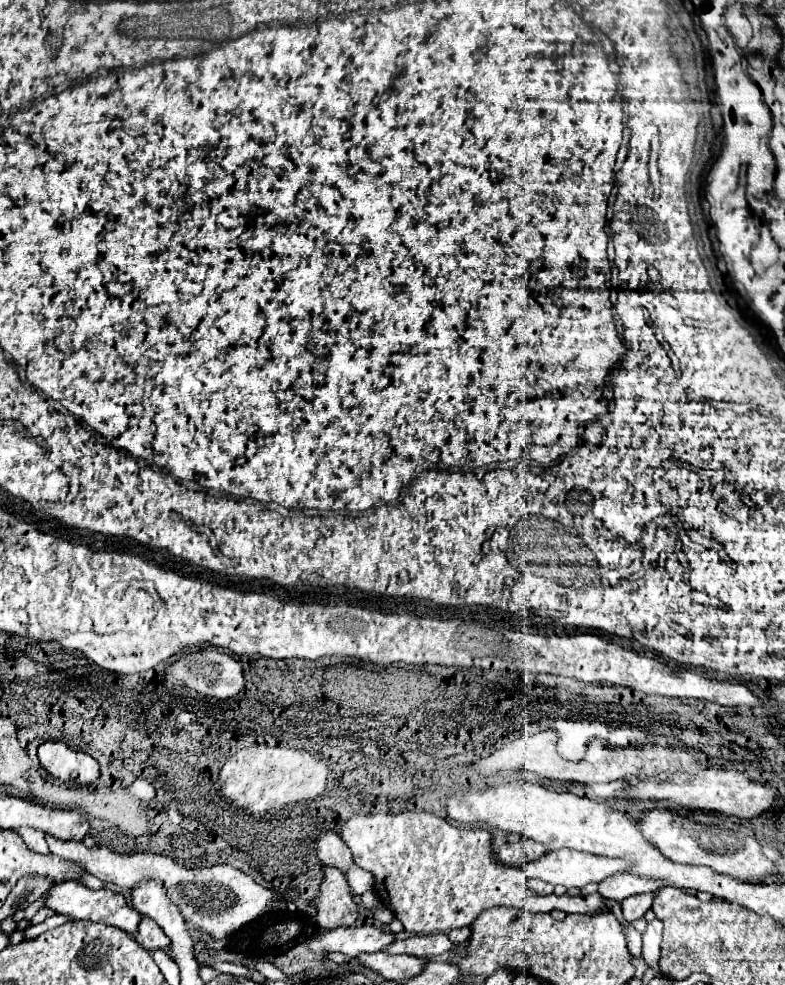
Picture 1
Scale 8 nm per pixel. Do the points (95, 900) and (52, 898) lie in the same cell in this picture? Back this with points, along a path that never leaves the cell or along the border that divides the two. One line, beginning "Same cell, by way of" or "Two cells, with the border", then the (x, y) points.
Same cell, by way of (74, 901)

